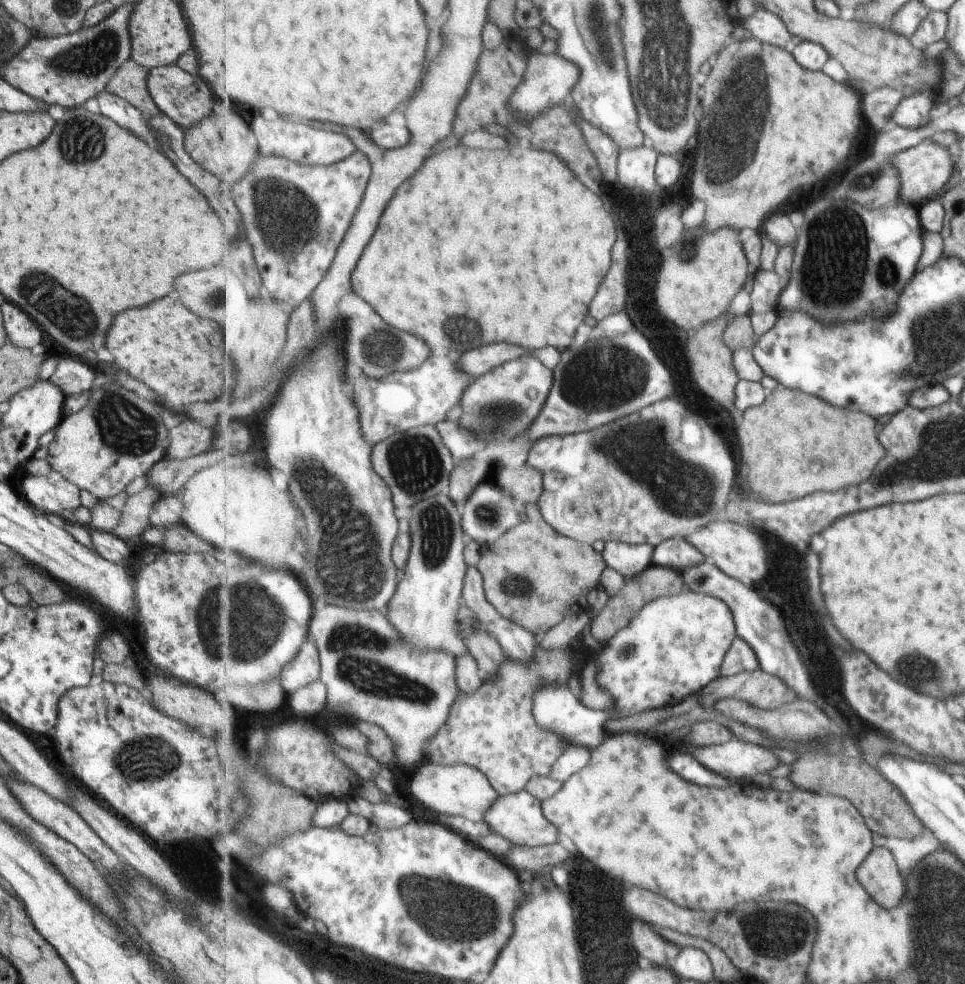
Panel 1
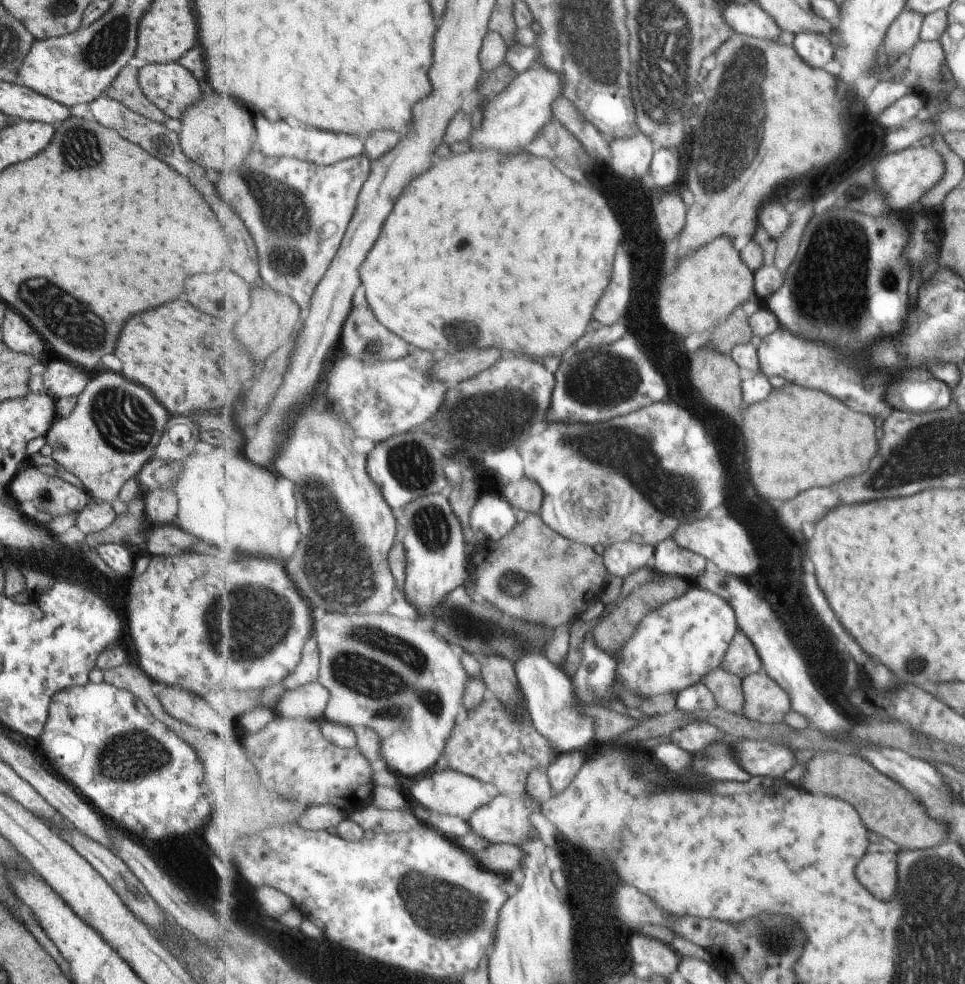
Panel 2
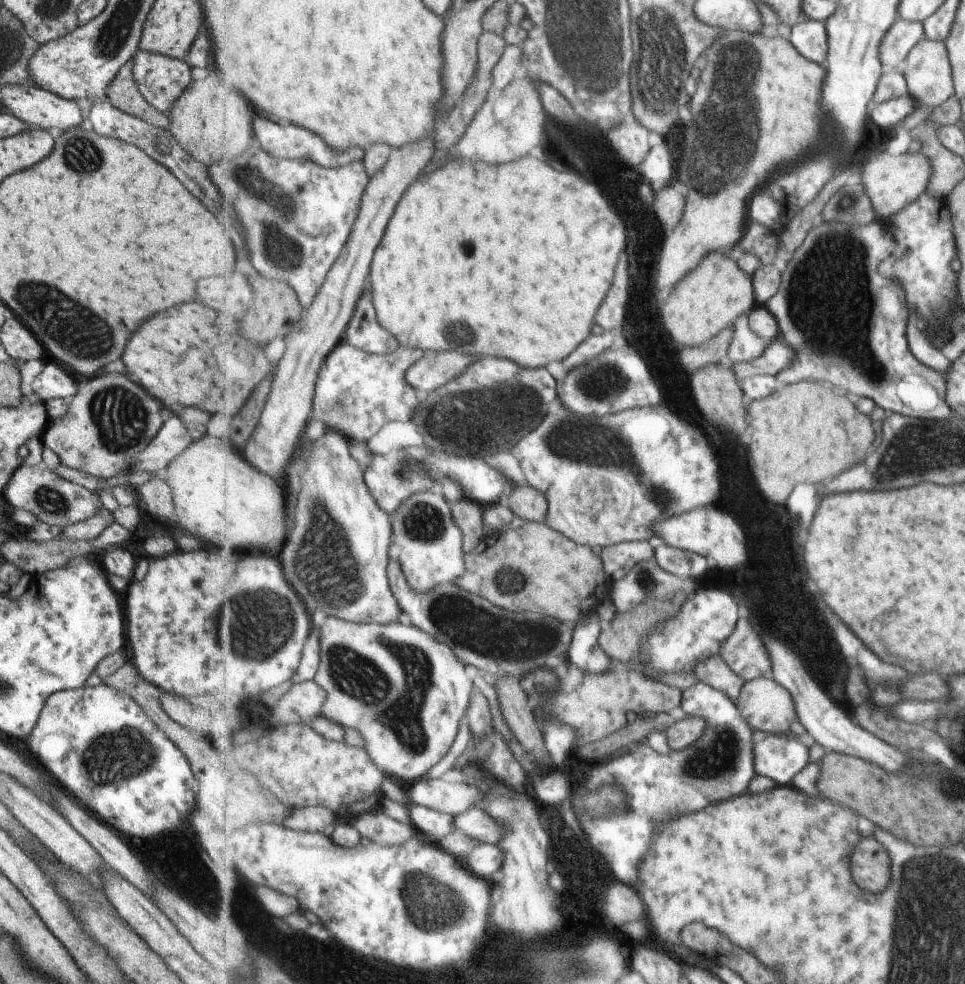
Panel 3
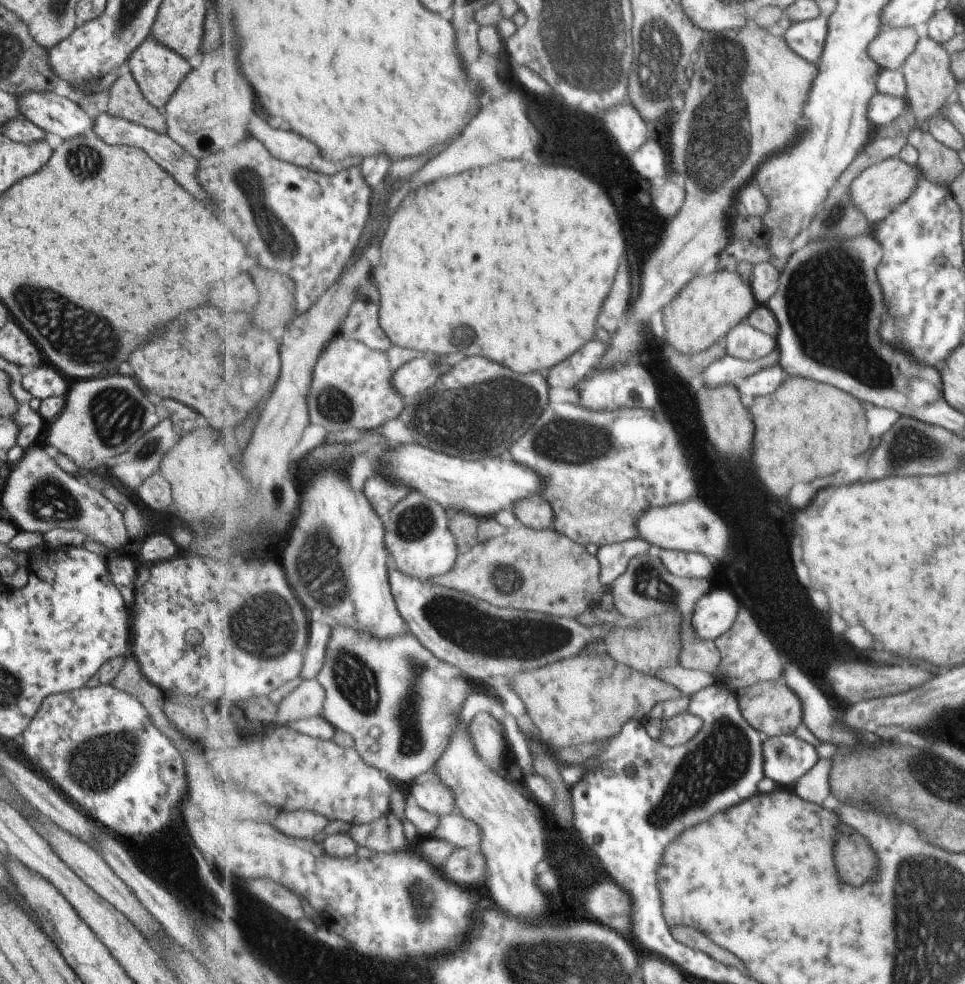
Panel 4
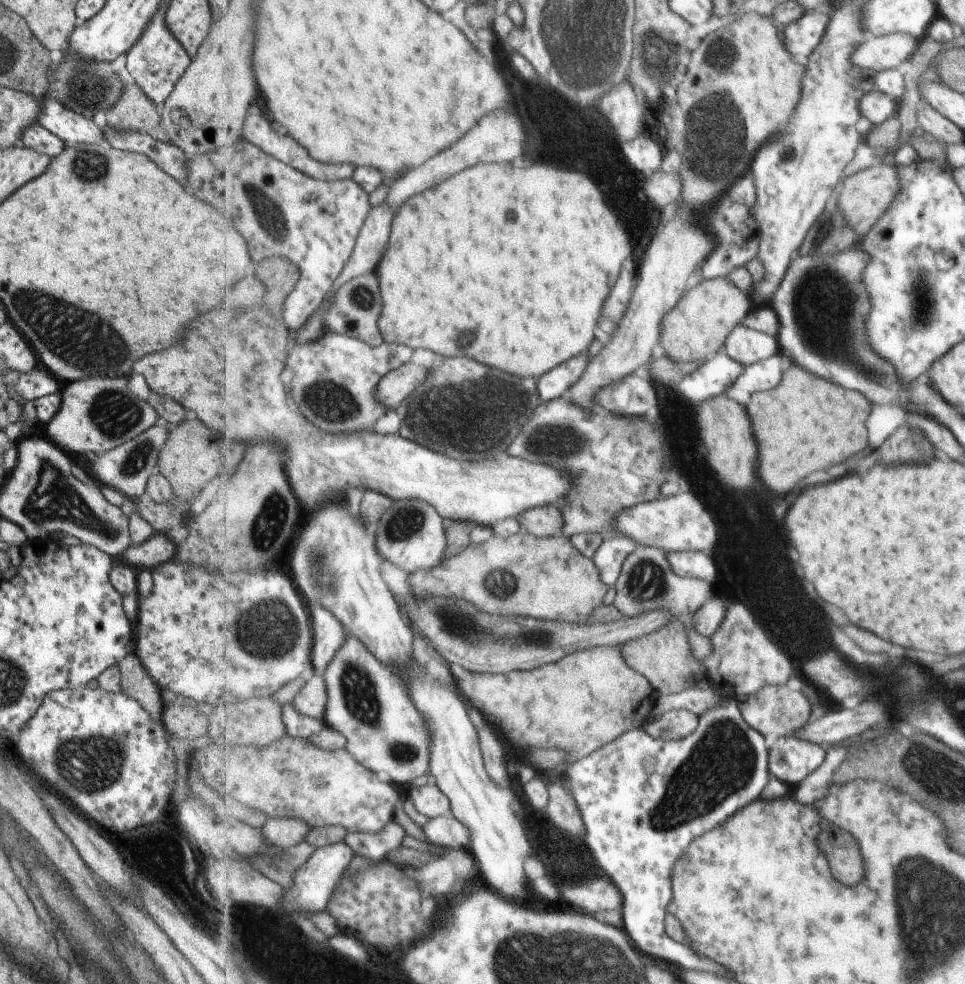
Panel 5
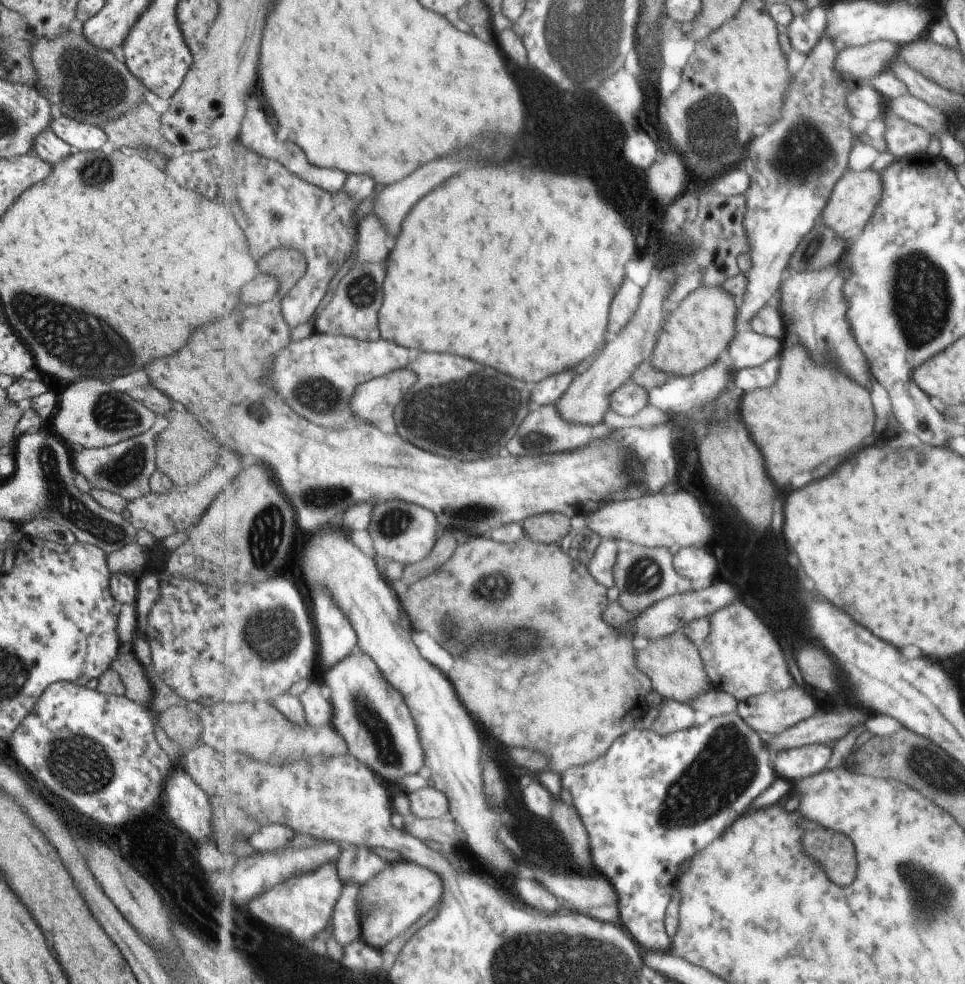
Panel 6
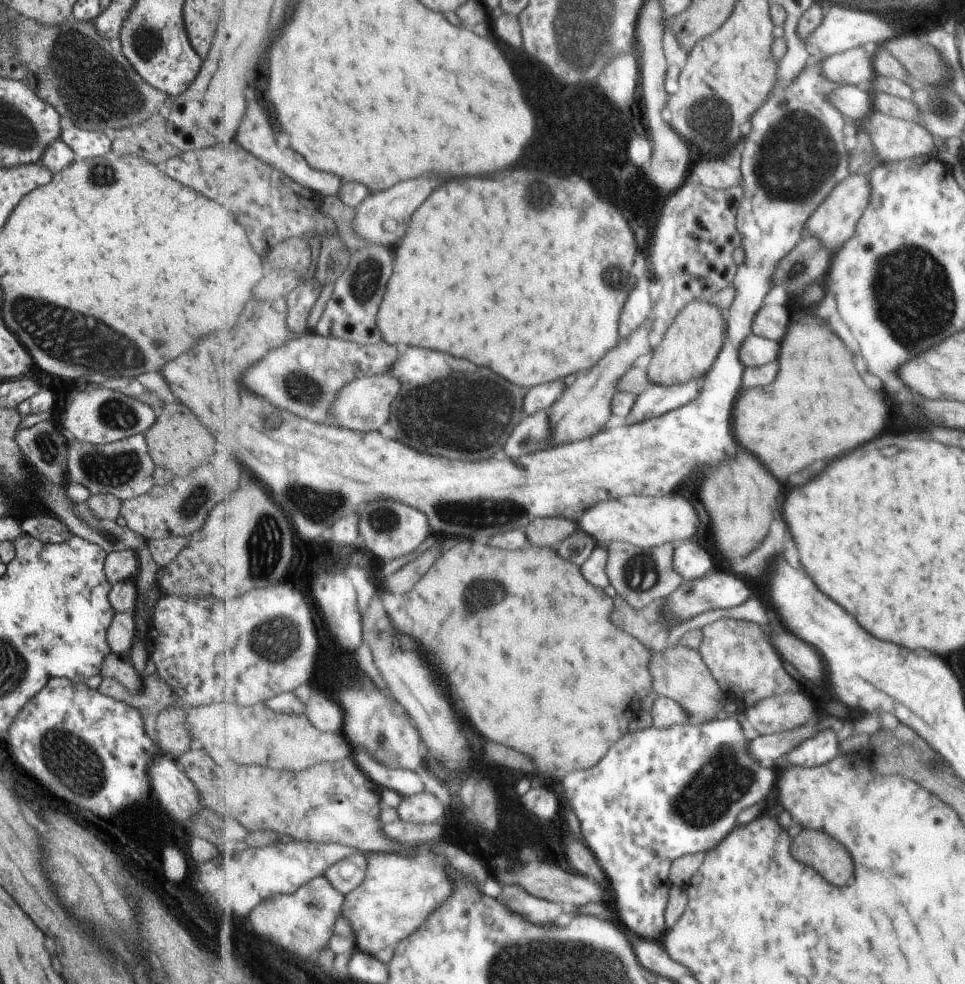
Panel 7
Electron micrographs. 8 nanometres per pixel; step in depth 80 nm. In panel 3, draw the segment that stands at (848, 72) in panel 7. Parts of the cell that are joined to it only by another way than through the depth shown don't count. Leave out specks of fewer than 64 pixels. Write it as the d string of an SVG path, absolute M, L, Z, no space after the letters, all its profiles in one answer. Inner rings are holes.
M897 18L885 31L885 38L881 43L880 56L883 63L893 67L907 56L909 50L923 36L921 22Z

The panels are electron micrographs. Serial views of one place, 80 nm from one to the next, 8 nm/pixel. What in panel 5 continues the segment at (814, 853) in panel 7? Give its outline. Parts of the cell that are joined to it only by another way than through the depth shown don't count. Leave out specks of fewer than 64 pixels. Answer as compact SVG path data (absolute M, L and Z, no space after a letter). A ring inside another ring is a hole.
M827 828L821 834L821 846L829 856L833 874L849 886L859 884L865 878L865 860L859 850L859 842L851 832L841 828Z

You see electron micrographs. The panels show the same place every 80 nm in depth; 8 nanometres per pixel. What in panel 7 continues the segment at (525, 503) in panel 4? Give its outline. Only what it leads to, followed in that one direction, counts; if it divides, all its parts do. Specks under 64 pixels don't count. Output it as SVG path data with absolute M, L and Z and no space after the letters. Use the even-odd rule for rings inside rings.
M541 517L529 523L525 531L536 547L560 549L561 542L569 538L576 530L572 520L565 517Z

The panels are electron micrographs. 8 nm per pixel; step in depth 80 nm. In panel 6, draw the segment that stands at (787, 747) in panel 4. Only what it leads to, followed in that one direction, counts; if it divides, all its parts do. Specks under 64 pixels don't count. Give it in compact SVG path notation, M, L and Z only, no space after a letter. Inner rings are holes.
M832 744L805 745L799 749L780 752L777 758L773 755L773 766L778 777L791 782L803 780L827 769L831 760Z

